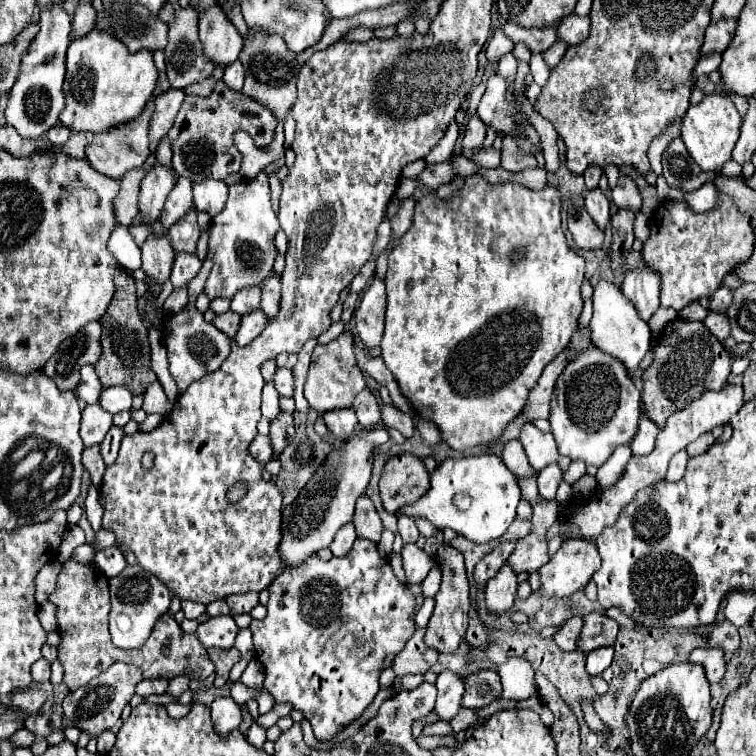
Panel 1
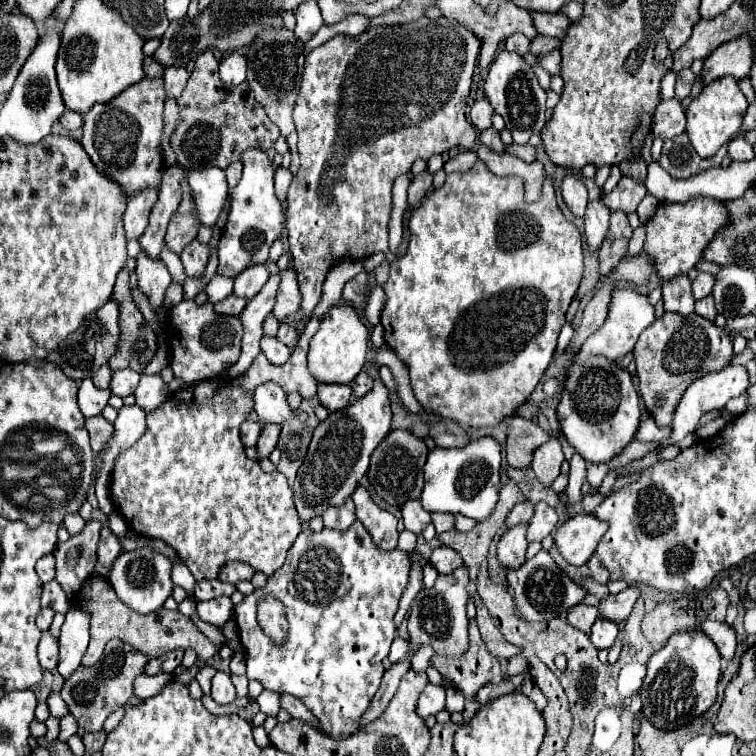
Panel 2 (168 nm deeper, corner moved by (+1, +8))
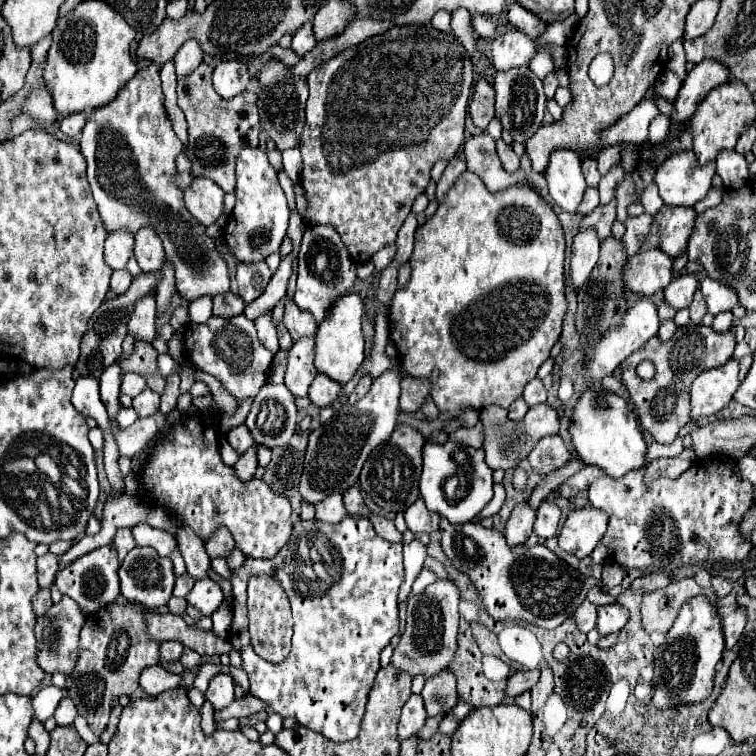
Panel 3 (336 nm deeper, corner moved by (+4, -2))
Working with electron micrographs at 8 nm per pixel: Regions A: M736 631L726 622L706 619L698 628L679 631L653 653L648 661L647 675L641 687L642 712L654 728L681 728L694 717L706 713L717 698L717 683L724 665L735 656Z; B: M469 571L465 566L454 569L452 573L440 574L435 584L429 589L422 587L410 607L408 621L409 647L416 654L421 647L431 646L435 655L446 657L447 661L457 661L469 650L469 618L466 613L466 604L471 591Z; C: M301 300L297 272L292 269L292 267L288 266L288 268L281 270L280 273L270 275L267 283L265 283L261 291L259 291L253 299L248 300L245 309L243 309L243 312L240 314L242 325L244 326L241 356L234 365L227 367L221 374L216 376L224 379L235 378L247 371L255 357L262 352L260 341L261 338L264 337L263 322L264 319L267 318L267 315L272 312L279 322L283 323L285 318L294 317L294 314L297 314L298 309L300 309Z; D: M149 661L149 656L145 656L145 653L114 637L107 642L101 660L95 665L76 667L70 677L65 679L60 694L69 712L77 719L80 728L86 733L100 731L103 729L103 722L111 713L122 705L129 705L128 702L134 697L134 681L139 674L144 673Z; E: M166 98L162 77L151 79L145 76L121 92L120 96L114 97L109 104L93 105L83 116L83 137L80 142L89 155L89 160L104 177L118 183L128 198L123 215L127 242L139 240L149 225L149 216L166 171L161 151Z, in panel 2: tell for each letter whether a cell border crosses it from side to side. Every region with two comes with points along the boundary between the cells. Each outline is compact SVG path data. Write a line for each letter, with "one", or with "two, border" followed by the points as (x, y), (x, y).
A: two, border (698, 628), (712, 641), (723, 665)
B: one
C: two, border (280, 273), (276, 292), (272, 311)
D: one
E: two, border (157, 190), (145, 188), (128, 198)

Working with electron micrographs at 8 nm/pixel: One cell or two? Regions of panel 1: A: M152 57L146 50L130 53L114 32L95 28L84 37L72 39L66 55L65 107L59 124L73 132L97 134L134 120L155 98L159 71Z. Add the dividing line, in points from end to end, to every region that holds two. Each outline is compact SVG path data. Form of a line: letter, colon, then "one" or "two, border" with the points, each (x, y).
A: one

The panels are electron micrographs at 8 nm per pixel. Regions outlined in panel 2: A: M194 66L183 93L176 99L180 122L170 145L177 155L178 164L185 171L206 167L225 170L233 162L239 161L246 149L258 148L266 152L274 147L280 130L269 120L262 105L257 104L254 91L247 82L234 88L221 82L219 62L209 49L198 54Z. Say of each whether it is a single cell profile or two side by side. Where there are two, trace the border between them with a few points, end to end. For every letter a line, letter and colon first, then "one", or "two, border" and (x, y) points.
A: one

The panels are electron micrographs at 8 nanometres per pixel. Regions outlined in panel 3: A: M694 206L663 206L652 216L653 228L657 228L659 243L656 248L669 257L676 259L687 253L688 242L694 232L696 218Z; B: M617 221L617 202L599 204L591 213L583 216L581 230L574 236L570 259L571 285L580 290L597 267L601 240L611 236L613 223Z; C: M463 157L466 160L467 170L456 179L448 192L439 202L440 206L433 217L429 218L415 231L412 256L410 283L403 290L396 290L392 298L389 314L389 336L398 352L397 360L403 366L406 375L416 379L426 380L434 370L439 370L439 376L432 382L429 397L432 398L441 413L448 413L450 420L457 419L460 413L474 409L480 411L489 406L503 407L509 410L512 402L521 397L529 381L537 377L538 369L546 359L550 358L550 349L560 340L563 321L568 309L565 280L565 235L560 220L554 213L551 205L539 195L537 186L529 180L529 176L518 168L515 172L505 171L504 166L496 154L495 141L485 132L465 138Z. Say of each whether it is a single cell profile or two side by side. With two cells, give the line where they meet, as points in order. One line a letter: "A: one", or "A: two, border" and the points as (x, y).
A: one
B: two, border (581, 228), (591, 226), (601, 239)
C: two, border (467, 170), (473, 172), (494, 192), (504, 190), (512, 185), (528, 185), (536, 190)

